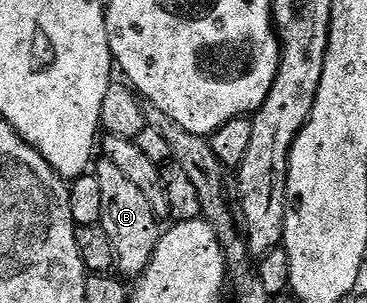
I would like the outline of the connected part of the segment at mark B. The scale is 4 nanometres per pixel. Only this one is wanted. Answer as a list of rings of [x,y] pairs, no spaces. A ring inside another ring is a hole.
[[[102,157],[97,160],[96,174],[100,181],[100,226],[104,233],[108,233],[108,241],[112,241],[117,274],[122,277],[142,275],[160,238],[160,216],[152,209],[152,205],[148,205],[144,193],[140,193],[140,189],[136,189],[136,185],[132,185],[128,176],[118,166],[112,165],[110,159]]]

